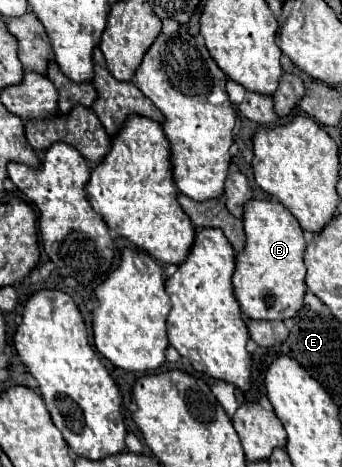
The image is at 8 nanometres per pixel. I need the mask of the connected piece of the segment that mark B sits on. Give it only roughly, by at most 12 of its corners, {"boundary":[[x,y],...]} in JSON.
{"boundary":[[278,201],[244,205],[232,277],[250,319],[304,307],[306,239]]}

